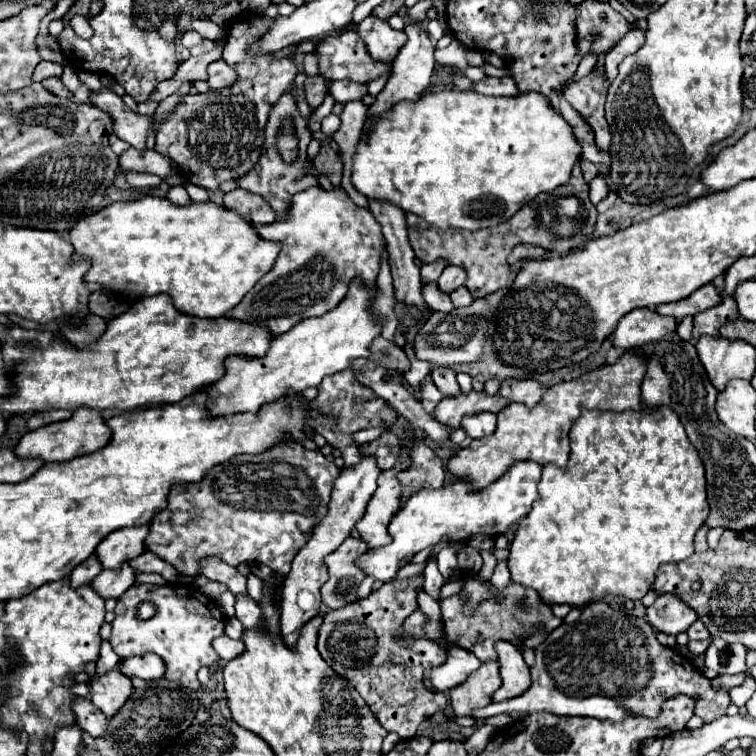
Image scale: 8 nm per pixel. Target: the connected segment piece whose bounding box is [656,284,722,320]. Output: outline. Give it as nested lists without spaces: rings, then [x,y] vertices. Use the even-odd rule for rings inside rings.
[[[708,284],[708,286],[702,286],[698,288],[694,294],[690,294],[688,298],[684,298],[684,302],[674,302],[674,304],[664,304],[664,306],[658,306],[656,312],[660,316],[672,316],[676,320],[682,320],[686,316],[694,316],[698,312],[704,312],[712,306],[716,306],[720,302],[720,294],[718,290]]]

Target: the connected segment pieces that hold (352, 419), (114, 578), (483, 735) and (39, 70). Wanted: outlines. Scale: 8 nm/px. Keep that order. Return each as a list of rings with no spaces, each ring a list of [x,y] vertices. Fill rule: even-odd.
[[[342,370],[338,374],[328,376],[326,380],[322,380],[318,390],[320,390],[320,394],[310,404],[314,410],[318,410],[330,418],[328,420],[316,418],[316,420],[310,420],[308,424],[318,434],[322,434],[332,448],[338,448],[342,452],[344,468],[350,468],[360,462],[360,454],[358,454],[356,442],[352,440],[352,434],[358,430],[364,430],[364,428],[372,428],[378,422],[382,422],[382,426],[390,426],[398,414],[394,410],[390,410],[382,398],[376,398],[376,394],[372,394],[372,390],[368,390],[368,386],[360,386],[360,382],[356,382],[356,376],[352,374],[352,370]]]
[[[124,564],[118,570],[102,570],[92,580],[92,588],[104,600],[108,600],[108,598],[120,598],[120,594],[124,594],[134,584],[134,576],[136,574],[130,568],[130,564]]]
[[[482,724],[468,740],[466,740],[466,748],[468,750],[472,750],[472,748],[478,748],[478,750],[482,750],[486,744],[488,744],[488,740],[492,738],[492,734],[496,732],[496,728],[494,726],[490,726],[490,724]]]
[[[40,62],[34,70],[34,82],[42,82],[48,76],[60,76],[62,74],[62,64],[56,62]]]

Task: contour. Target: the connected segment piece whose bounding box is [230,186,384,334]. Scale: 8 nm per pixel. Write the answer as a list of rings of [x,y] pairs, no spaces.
[[[312,186],[294,194],[288,216],[260,226],[258,234],[264,240],[282,242],[282,250],[274,268],[254,284],[230,316],[260,324],[272,334],[284,334],[304,318],[326,314],[346,296],[354,276],[374,284],[380,272],[384,252],[380,224],[366,208],[356,206],[340,186],[332,190]]]

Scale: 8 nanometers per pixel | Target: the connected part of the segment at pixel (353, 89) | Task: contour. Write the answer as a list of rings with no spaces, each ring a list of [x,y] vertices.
[[[340,80],[340,82],[330,82],[328,86],[328,94],[336,100],[336,102],[352,102],[352,100],[360,100],[362,96],[366,96],[366,84],[360,82],[348,82],[348,80]]]

